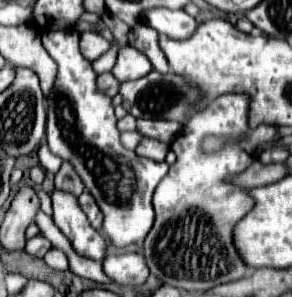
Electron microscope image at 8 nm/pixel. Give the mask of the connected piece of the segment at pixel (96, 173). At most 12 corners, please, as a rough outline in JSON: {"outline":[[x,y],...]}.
{"outline":[[78,31],[42,33],[58,63],[46,139],[104,213],[116,247],[144,241],[168,163],[120,143]]}

